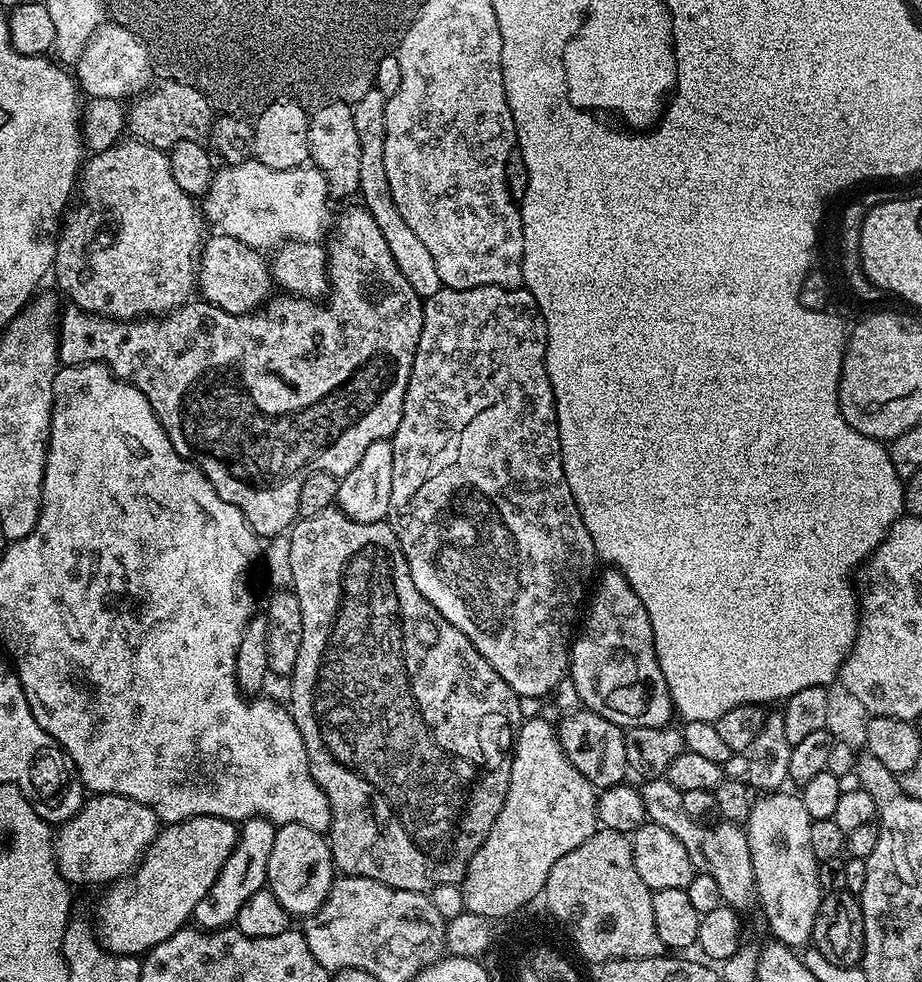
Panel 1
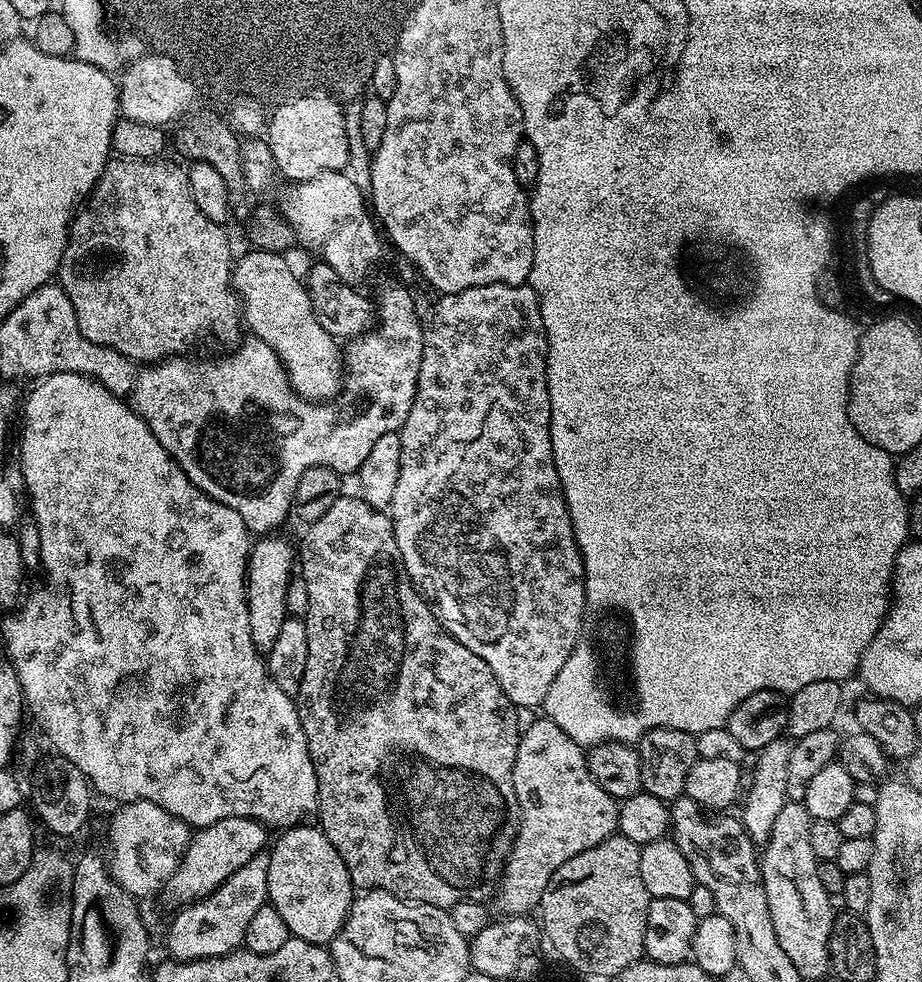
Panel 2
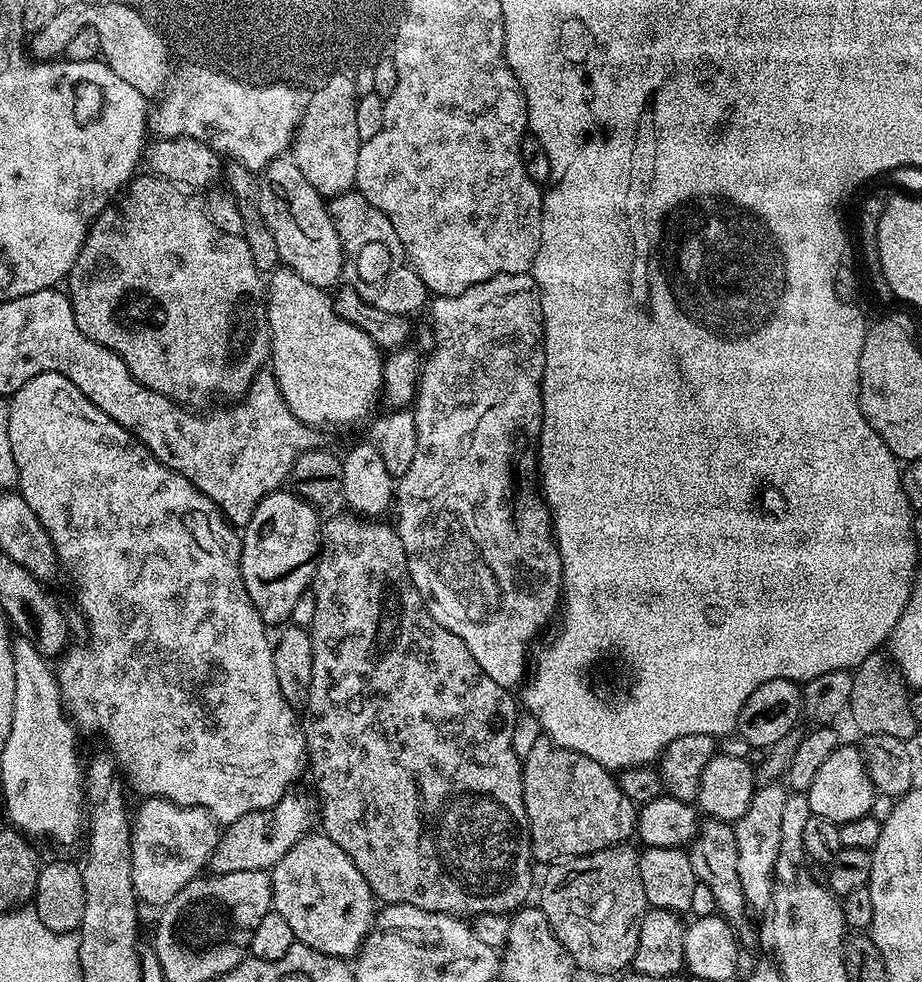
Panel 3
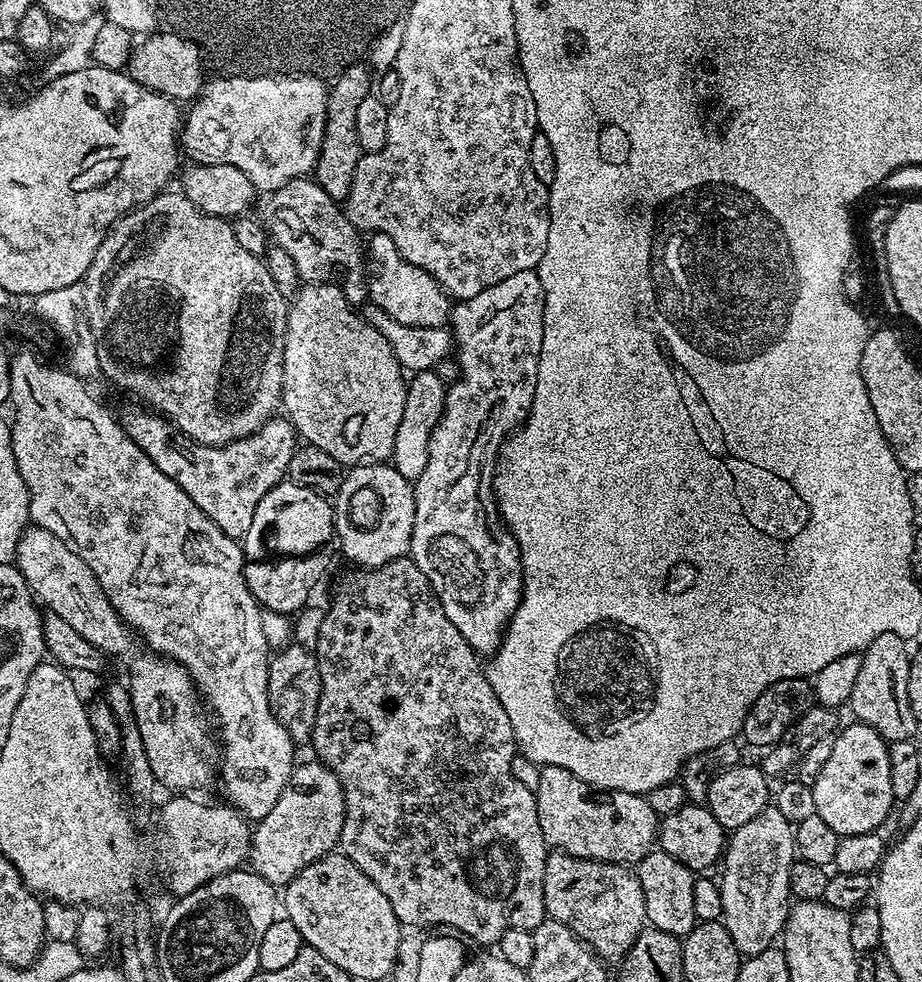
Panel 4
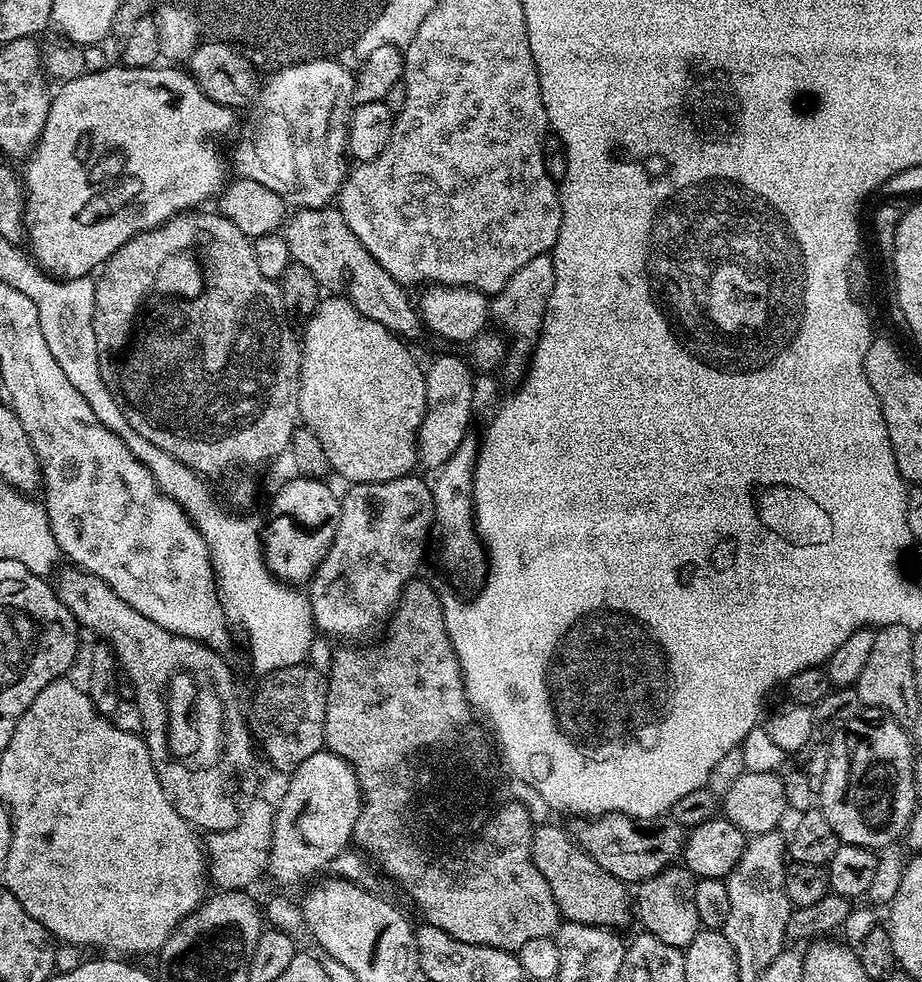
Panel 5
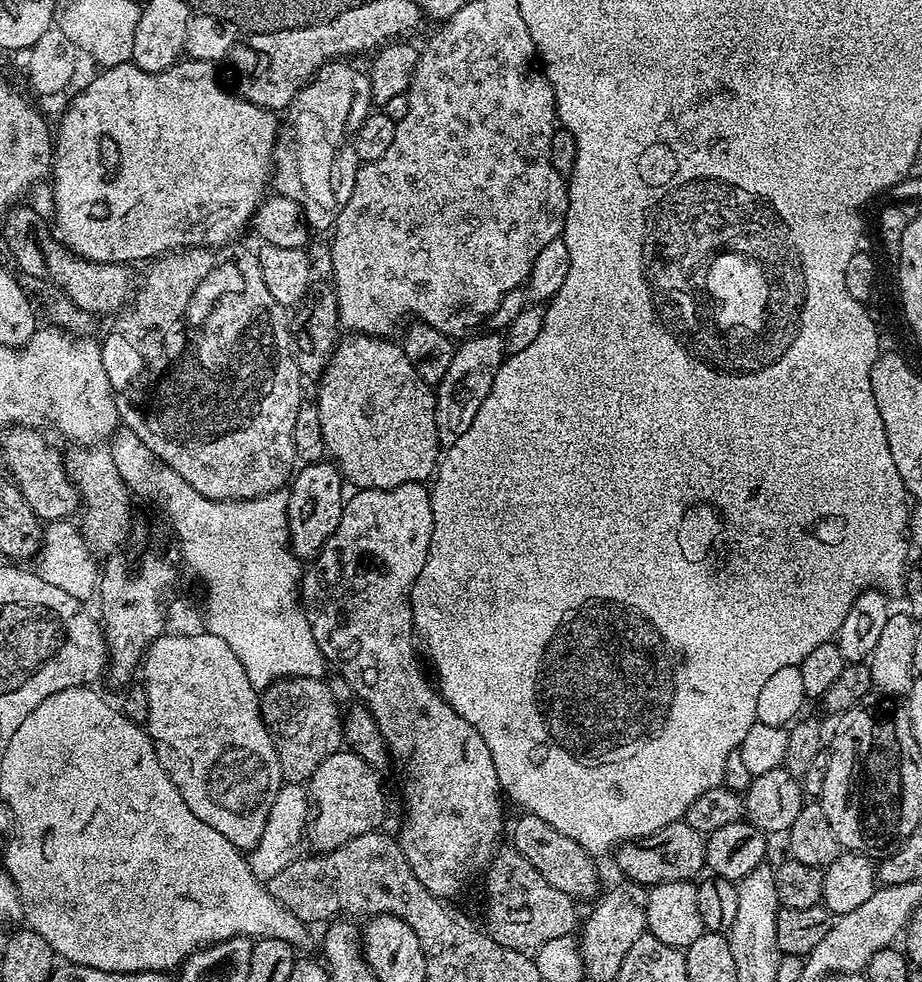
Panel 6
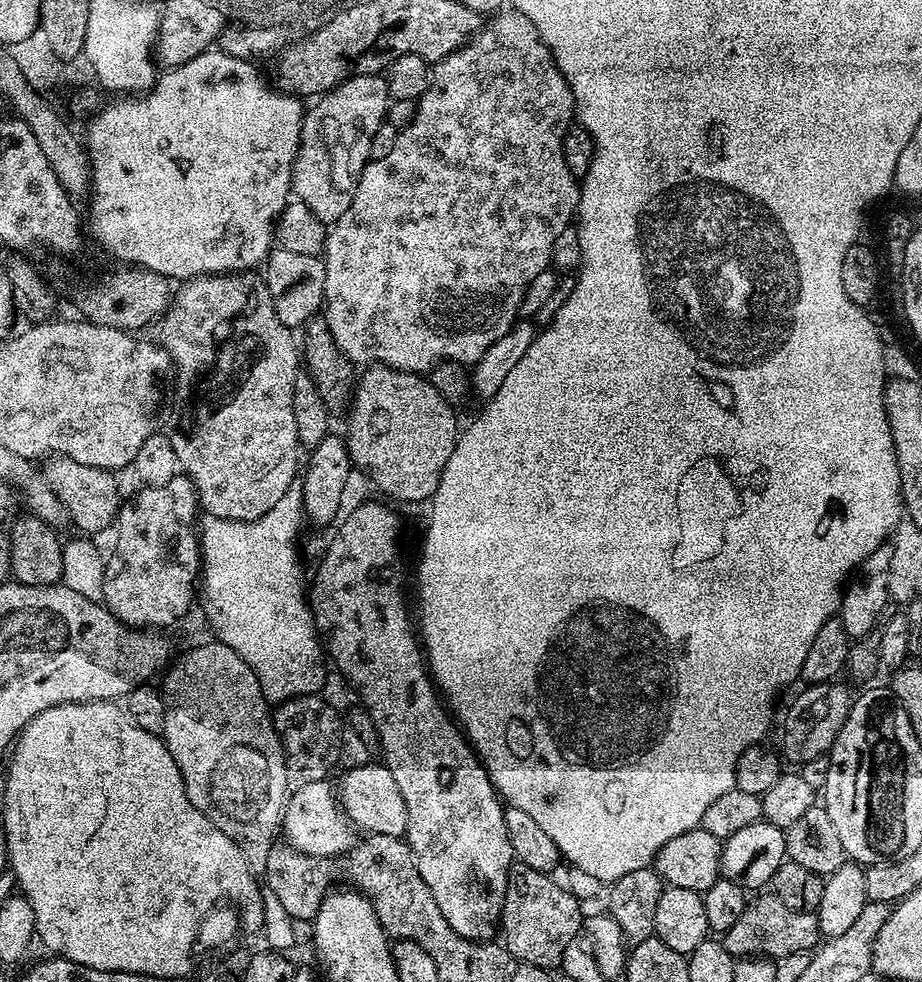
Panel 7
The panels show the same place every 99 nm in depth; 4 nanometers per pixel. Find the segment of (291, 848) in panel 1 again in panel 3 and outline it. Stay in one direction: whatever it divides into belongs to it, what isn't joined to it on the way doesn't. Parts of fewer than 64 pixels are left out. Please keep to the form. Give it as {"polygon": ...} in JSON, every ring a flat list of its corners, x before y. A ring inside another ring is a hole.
{"polygon":[[309,834,299,840,270,870,272,877,272,908,282,918,286,918,290,930,294,930,299,943,318,950,324,956,338,956,341,958,355,957,367,938,372,922,378,911,378,901,372,895,370,886,362,874,358,874,358,866,350,862,346,850,338,846,329,836,323,834]]}

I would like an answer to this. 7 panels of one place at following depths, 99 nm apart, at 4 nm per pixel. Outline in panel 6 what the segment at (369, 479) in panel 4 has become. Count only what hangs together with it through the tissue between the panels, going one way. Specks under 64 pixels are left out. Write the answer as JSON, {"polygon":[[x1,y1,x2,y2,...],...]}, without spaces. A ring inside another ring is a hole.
{"polygon":[[423,483,418,484,403,484,402,486,394,486,393,488,361,488,353,491,347,497,344,509,342,510,342,518,338,522,338,526,334,530,334,534,328,539,327,542,322,546,322,550,316,557,303,569,300,578,300,604,304,607,304,613,306,614,306,622,310,622,310,634,314,634,314,642,318,642,318,650,322,650,325,661,329,665,332,664,340,671,340,676,345,680,346,683,352,687,352,692,357,696,357,701,362,702,363,707,367,708,369,714,376,720,378,730,384,738,384,743,390,753,393,761,397,760,398,763,404,764,404,825,401,826,400,832,398,831,398,839,400,842,400,849,406,854,406,858,410,862,410,870,414,870,414,878,418,878,418,882,422,882,422,886,426,886,426,890,430,890,430,894,441,898,447,898,447,896,456,896,476,875,483,873,487,869,488,865,491,864,493,856,496,855,498,849,501,847,500,835,504,832,504,808,500,805,502,801,502,793,500,790,500,783,498,782,498,770,494,768,494,758,490,754,490,746,486,746,486,742,482,742,482,734,478,734,478,730,474,730,474,726,470,726,470,722,466,722,466,718,462,718,459,714,453,710,444,700,443,696,440,695,437,685,424,673,424,668,420,665,420,660,416,657,416,644,418,648,418,637,414,631,414,625,412,623,412,591,414,590,414,582,418,582,418,574,422,574,422,566,426,566,426,554,430,550,430,542,432,541,432,527,434,526,434,514,432,513,432,497,429,489,425,487]]}

